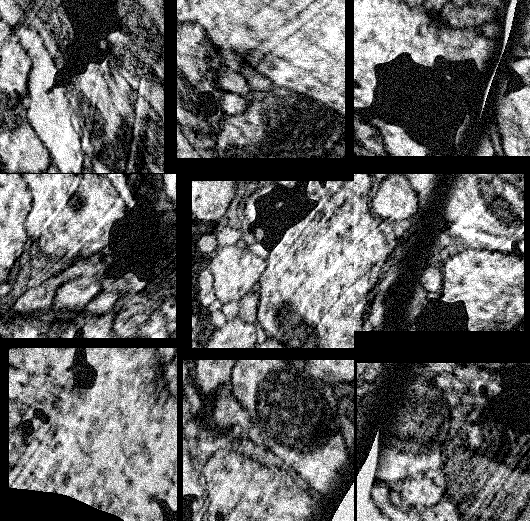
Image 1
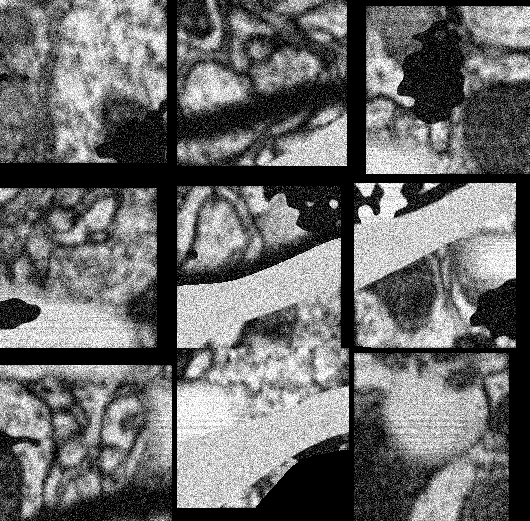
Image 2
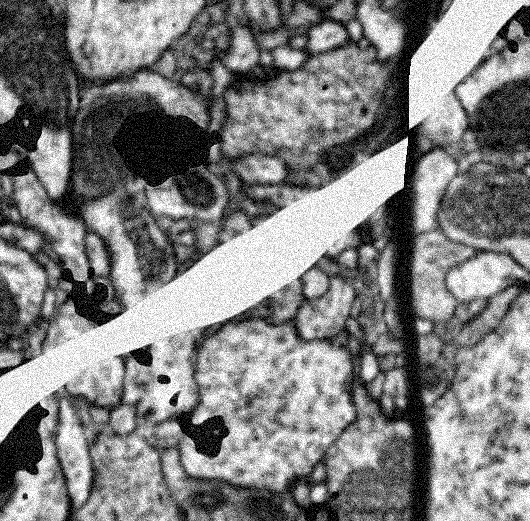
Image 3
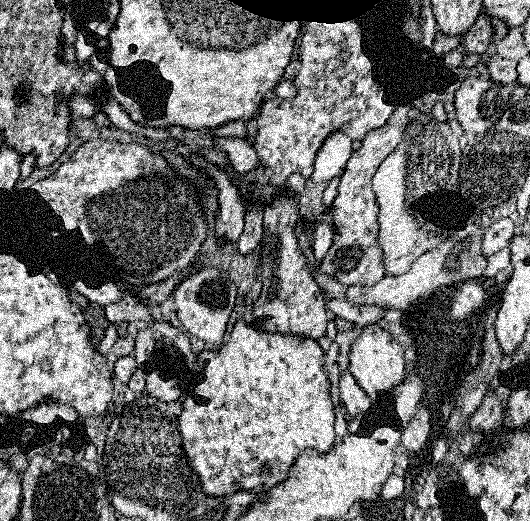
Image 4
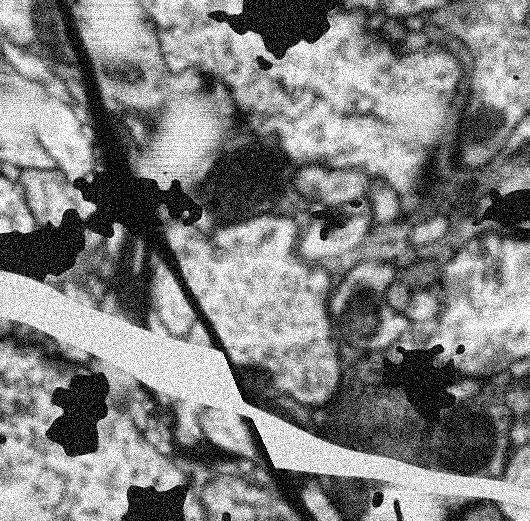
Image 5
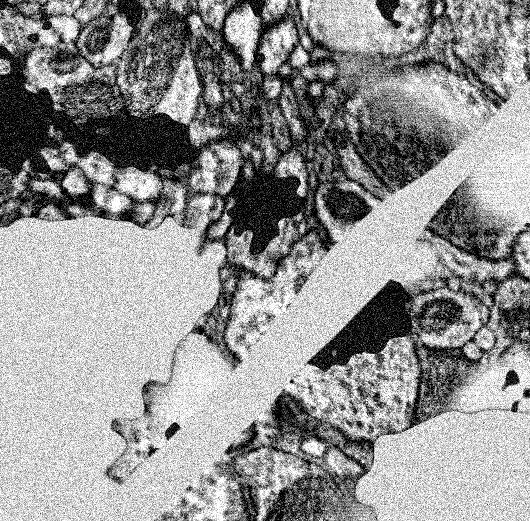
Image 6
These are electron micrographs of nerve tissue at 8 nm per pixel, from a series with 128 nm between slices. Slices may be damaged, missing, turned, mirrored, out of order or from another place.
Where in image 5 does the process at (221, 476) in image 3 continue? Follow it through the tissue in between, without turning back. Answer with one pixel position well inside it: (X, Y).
(253, 315)

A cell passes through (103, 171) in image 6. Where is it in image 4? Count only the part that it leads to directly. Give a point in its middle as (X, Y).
(498, 235)

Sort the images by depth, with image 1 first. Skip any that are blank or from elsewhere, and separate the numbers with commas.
1, 5, 4, 6, 2, 3

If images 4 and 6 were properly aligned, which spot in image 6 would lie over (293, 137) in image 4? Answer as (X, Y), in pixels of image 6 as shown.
(273, 40)

